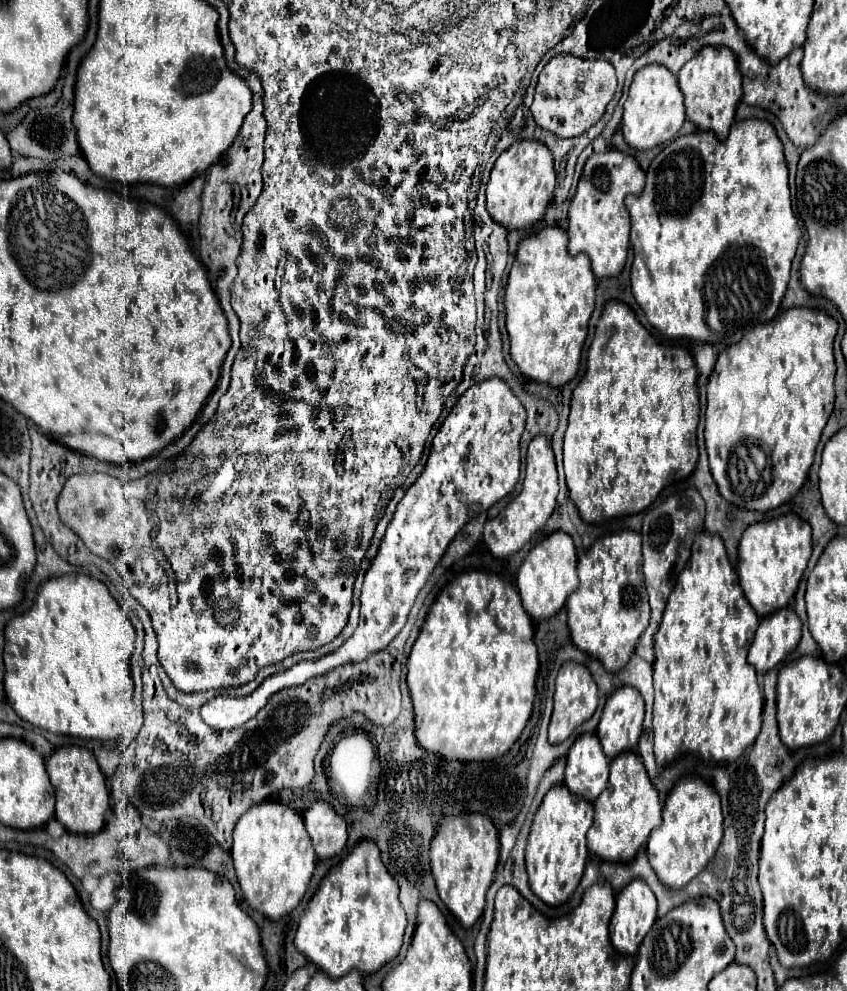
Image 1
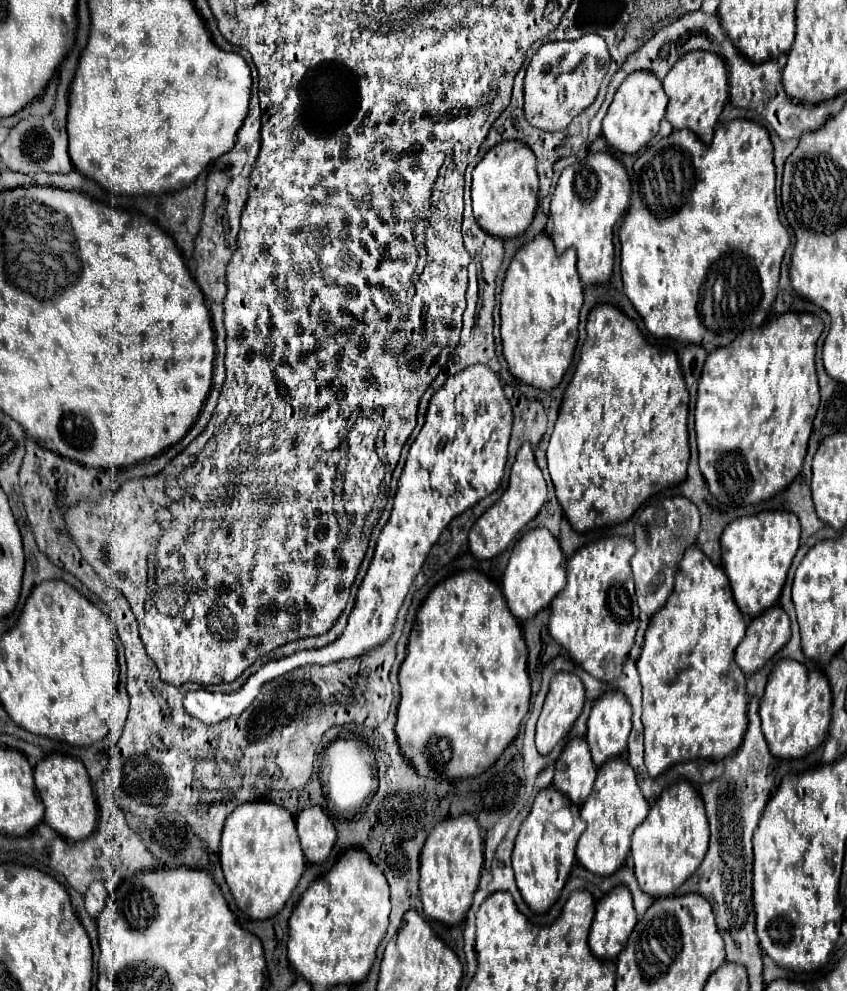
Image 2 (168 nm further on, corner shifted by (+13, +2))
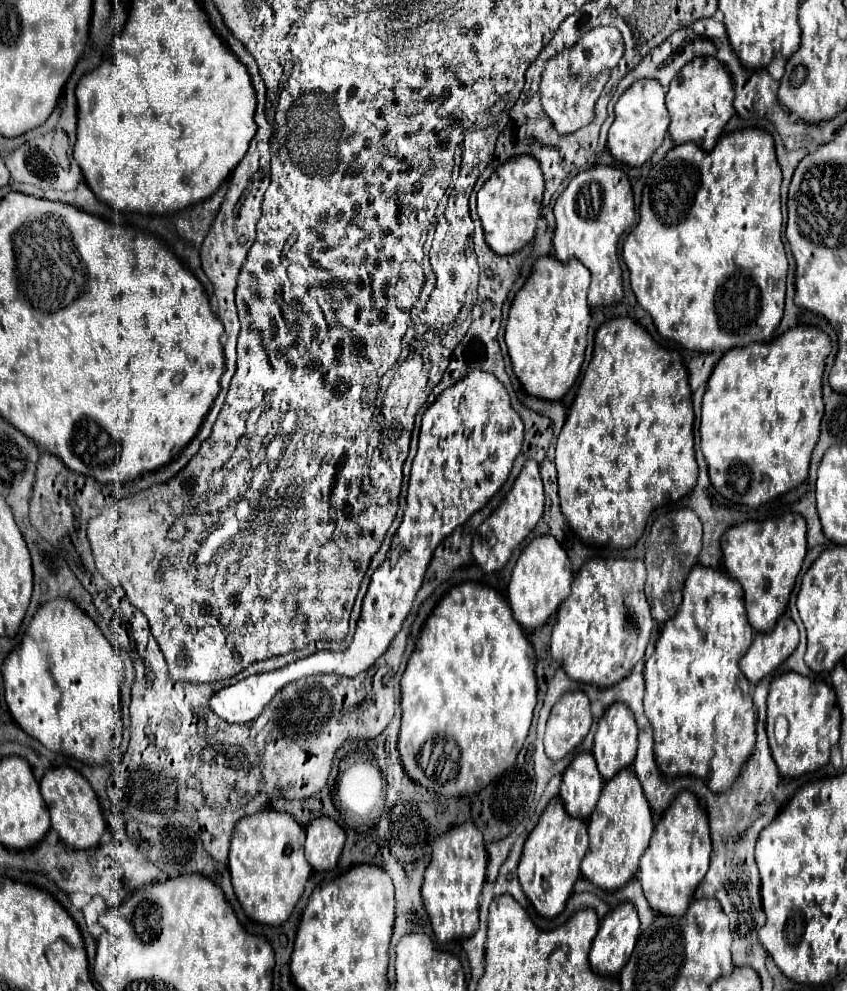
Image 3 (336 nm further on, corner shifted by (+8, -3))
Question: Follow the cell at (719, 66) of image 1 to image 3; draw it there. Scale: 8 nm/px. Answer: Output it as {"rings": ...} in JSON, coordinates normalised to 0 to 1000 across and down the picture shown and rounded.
{"rings":[[[823,58],[813,62],[802,76],[795,80],[785,106],[792,116],[790,136],[797,146],[818,142],[830,152],[839,152],[844,148],[847,138],[851,136],[854,128],[868,114],[865,110],[865,84],[856,68],[842,58]]]}

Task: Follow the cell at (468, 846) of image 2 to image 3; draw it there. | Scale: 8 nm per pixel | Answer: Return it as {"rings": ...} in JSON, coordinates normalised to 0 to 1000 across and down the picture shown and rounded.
{"rings":[[[547,830],[535,835],[516,851],[511,851],[511,865],[502,877],[502,889],[497,895],[499,913],[506,921],[511,941],[516,950],[535,950],[542,946],[554,946],[566,933],[566,905],[573,891],[575,877],[575,857],[568,839],[558,830]]]}

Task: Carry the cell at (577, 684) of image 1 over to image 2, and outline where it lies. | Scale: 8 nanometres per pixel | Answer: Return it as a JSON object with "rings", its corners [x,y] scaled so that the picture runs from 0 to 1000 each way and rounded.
{"rings":[[[654,680],[633,733],[633,755],[638,761],[647,761],[673,739],[689,714],[689,704],[692,694],[680,680]]]}

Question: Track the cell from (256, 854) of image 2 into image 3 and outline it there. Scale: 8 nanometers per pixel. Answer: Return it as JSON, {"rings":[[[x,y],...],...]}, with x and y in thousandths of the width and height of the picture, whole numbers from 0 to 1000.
{"rings":[[[311,816],[280,830],[273,847],[270,879],[277,903],[292,925],[311,933],[332,933],[341,927],[367,883],[358,853],[360,839],[339,820]]]}

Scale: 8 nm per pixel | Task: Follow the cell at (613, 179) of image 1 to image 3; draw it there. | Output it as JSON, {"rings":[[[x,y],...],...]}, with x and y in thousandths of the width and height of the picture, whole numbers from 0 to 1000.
{"rings":[[[700,166],[679,177],[672,189],[655,203],[655,237],[653,253],[662,265],[684,261],[698,273],[695,308],[724,308],[736,302],[736,282],[728,261],[731,239],[750,225],[747,193],[740,177],[719,166]]]}

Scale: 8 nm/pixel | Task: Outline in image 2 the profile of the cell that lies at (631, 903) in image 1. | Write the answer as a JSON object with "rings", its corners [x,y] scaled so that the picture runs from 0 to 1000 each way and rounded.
{"rings":[[[727,894],[706,912],[697,936],[697,957],[704,965],[727,969],[751,934],[751,920],[741,894]]]}

